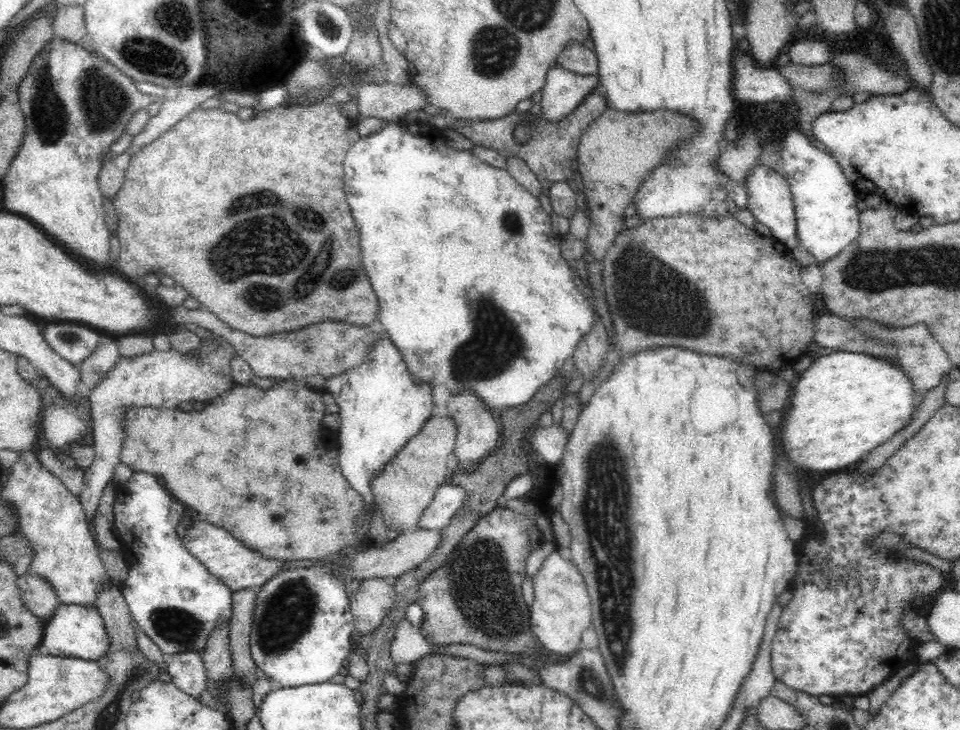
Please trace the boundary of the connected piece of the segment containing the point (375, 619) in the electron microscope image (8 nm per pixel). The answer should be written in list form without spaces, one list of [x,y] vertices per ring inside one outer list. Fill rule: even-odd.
[[[370,578],[357,582],[355,592],[350,596],[351,614],[354,617],[355,630],[360,634],[374,632],[384,620],[384,617],[392,610],[395,603],[395,590],[389,579]]]

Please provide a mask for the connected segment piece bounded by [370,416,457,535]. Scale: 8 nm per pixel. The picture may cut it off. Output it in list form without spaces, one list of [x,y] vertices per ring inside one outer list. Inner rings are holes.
[[[430,417],[418,434],[404,444],[390,462],[386,462],[374,478],[370,478],[370,488],[386,526],[395,528],[400,535],[419,529],[418,518],[424,508],[431,503],[438,486],[448,482],[446,464],[455,449],[456,436],[457,426],[452,418]]]

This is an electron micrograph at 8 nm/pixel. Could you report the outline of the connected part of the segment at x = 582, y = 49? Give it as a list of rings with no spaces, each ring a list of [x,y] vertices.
[[[570,41],[557,56],[557,64],[580,76],[590,76],[597,72],[596,53],[583,43]]]

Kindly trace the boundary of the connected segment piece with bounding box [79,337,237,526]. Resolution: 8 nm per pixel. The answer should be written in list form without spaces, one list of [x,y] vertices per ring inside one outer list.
[[[221,337],[213,341],[201,340],[201,349],[188,356],[172,348],[168,352],[161,352],[152,347],[150,352],[134,360],[121,357],[114,370],[104,375],[93,390],[87,392],[93,418],[92,447],[95,456],[92,466],[84,470],[84,485],[79,501],[82,503],[88,526],[91,526],[102,492],[108,482],[113,480],[114,468],[120,462],[120,450],[125,434],[122,410],[126,410],[126,406],[154,406],[174,410],[178,409],[178,404],[182,402],[212,402],[218,396],[230,392],[237,383],[232,378],[231,368],[231,361],[236,356],[235,348]]]

